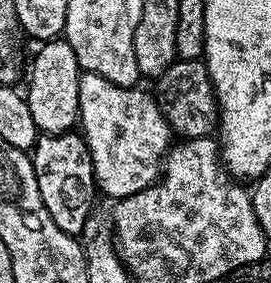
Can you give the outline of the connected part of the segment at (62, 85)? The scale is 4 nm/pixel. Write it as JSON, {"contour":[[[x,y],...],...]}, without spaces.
{"contour":[[[63,38],[43,43],[30,68],[28,90],[25,98],[30,107],[30,116],[39,133],[60,135],[69,133],[79,121],[78,84],[81,69],[73,48]]]}

